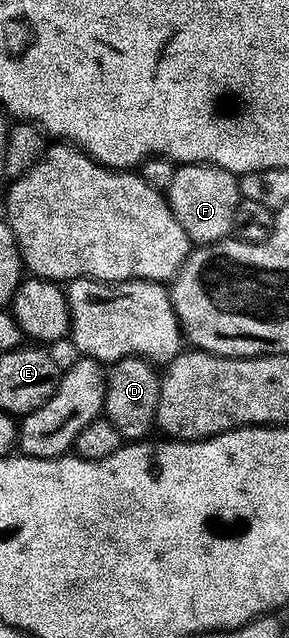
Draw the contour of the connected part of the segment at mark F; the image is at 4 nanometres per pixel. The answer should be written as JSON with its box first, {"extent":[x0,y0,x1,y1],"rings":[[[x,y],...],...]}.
{"extent":[166,164,242,246],"rings":[[[181,164],[174,174],[174,182],[166,189],[166,199],[178,226],[186,230],[193,245],[203,246],[223,240],[231,233],[234,210],[242,199],[237,173],[227,172],[214,164]]]}

